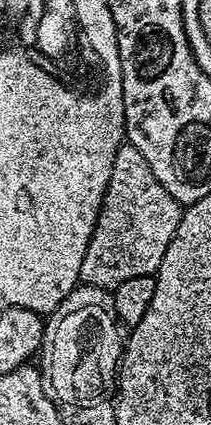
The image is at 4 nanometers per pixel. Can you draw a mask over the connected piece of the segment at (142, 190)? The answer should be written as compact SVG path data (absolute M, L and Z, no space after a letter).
M123 144L115 152L115 160L111 164L111 178L107 180L107 190L101 201L97 223L91 232L87 250L83 256L80 281L87 286L98 286L112 292L123 280L132 278L144 279L145 274L152 275L163 260L163 252L167 252L167 244L175 236L175 228L179 228L182 203L176 202L155 180L155 172L151 172L151 164L143 160L139 148Z

